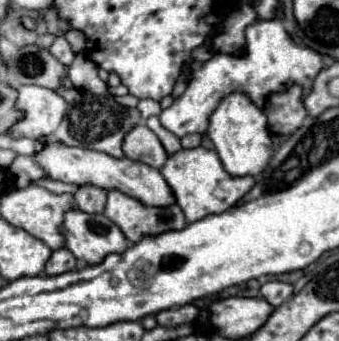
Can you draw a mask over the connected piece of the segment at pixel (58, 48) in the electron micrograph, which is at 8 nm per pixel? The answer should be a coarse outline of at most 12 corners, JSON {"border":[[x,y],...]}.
{"border":[[64,36],[54,38],[50,46],[58,62],[72,64],[76,56]]}

